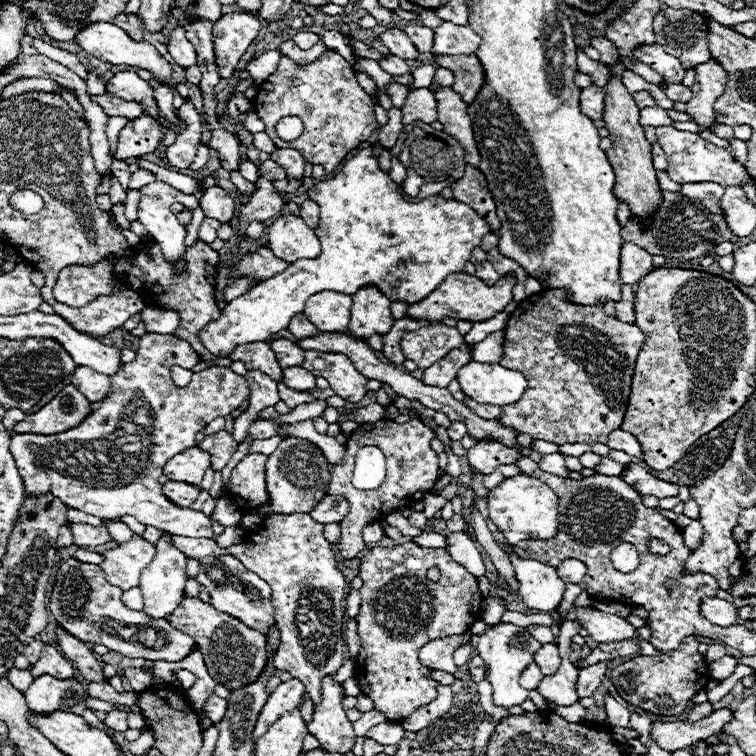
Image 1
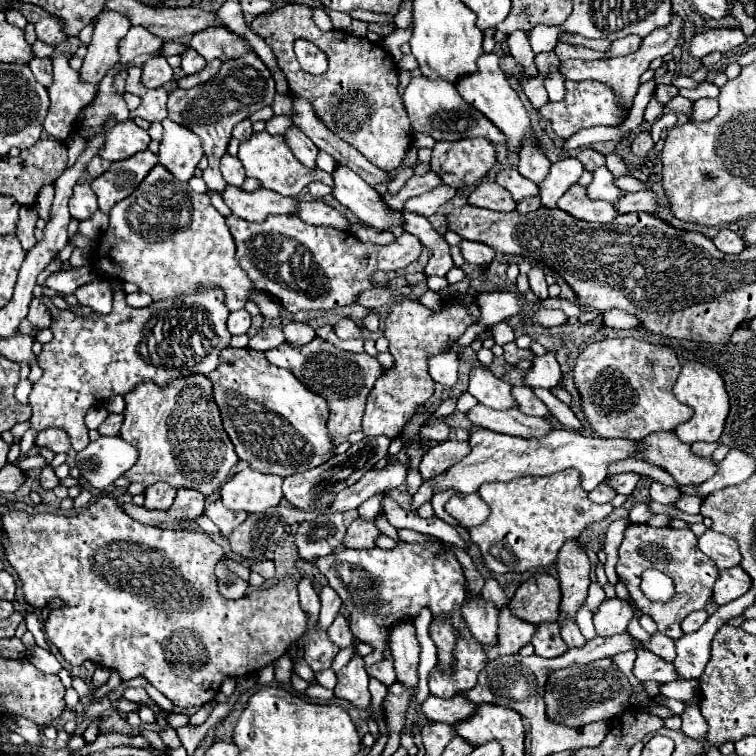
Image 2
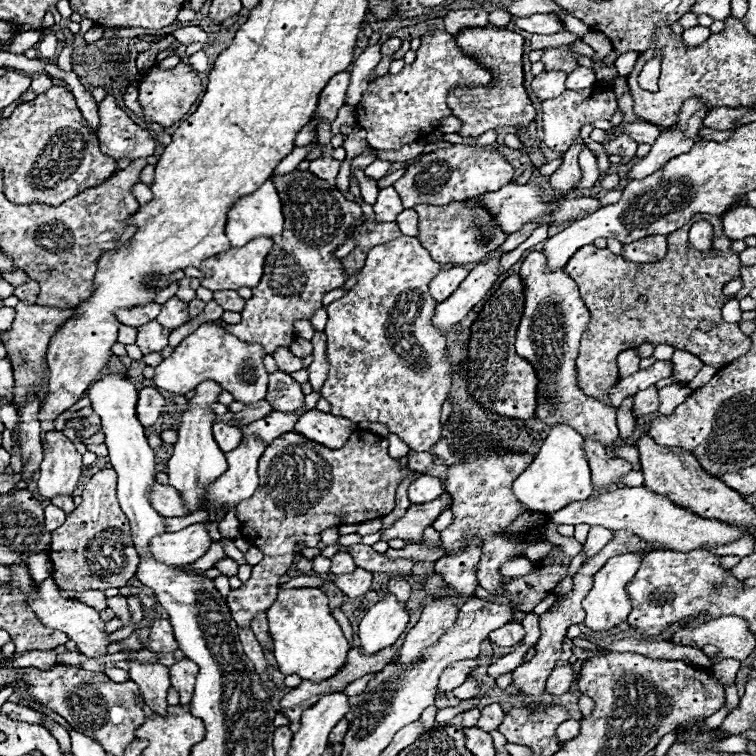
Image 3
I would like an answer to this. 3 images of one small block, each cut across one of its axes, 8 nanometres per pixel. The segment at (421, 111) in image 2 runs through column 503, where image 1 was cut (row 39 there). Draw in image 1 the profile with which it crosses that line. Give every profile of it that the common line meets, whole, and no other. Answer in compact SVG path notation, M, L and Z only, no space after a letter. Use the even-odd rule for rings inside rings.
M122 12L122 14L118 14L118 16L114 18L114 24L116 24L118 28L126 30L126 34L130 34L132 40L136 40L136 42L142 40L142 22L140 22L140 18L138 18L136 14L126 14L126 12Z

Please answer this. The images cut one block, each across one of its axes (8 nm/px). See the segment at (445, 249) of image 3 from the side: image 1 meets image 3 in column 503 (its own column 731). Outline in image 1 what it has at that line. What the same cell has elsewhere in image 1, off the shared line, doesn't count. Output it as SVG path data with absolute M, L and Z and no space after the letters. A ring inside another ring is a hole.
M696 182L696 184L682 184L678 192L662 192L662 204L658 206L656 214L652 216L646 230L638 224L638 220L630 214L628 222L622 226L622 238L624 242L634 242L636 246L642 246L652 256L664 256L664 258L676 258L676 260L694 260L702 258L714 252L714 248L722 242L736 244L740 238L732 234L728 228L720 198L724 196L724 188L714 182Z

